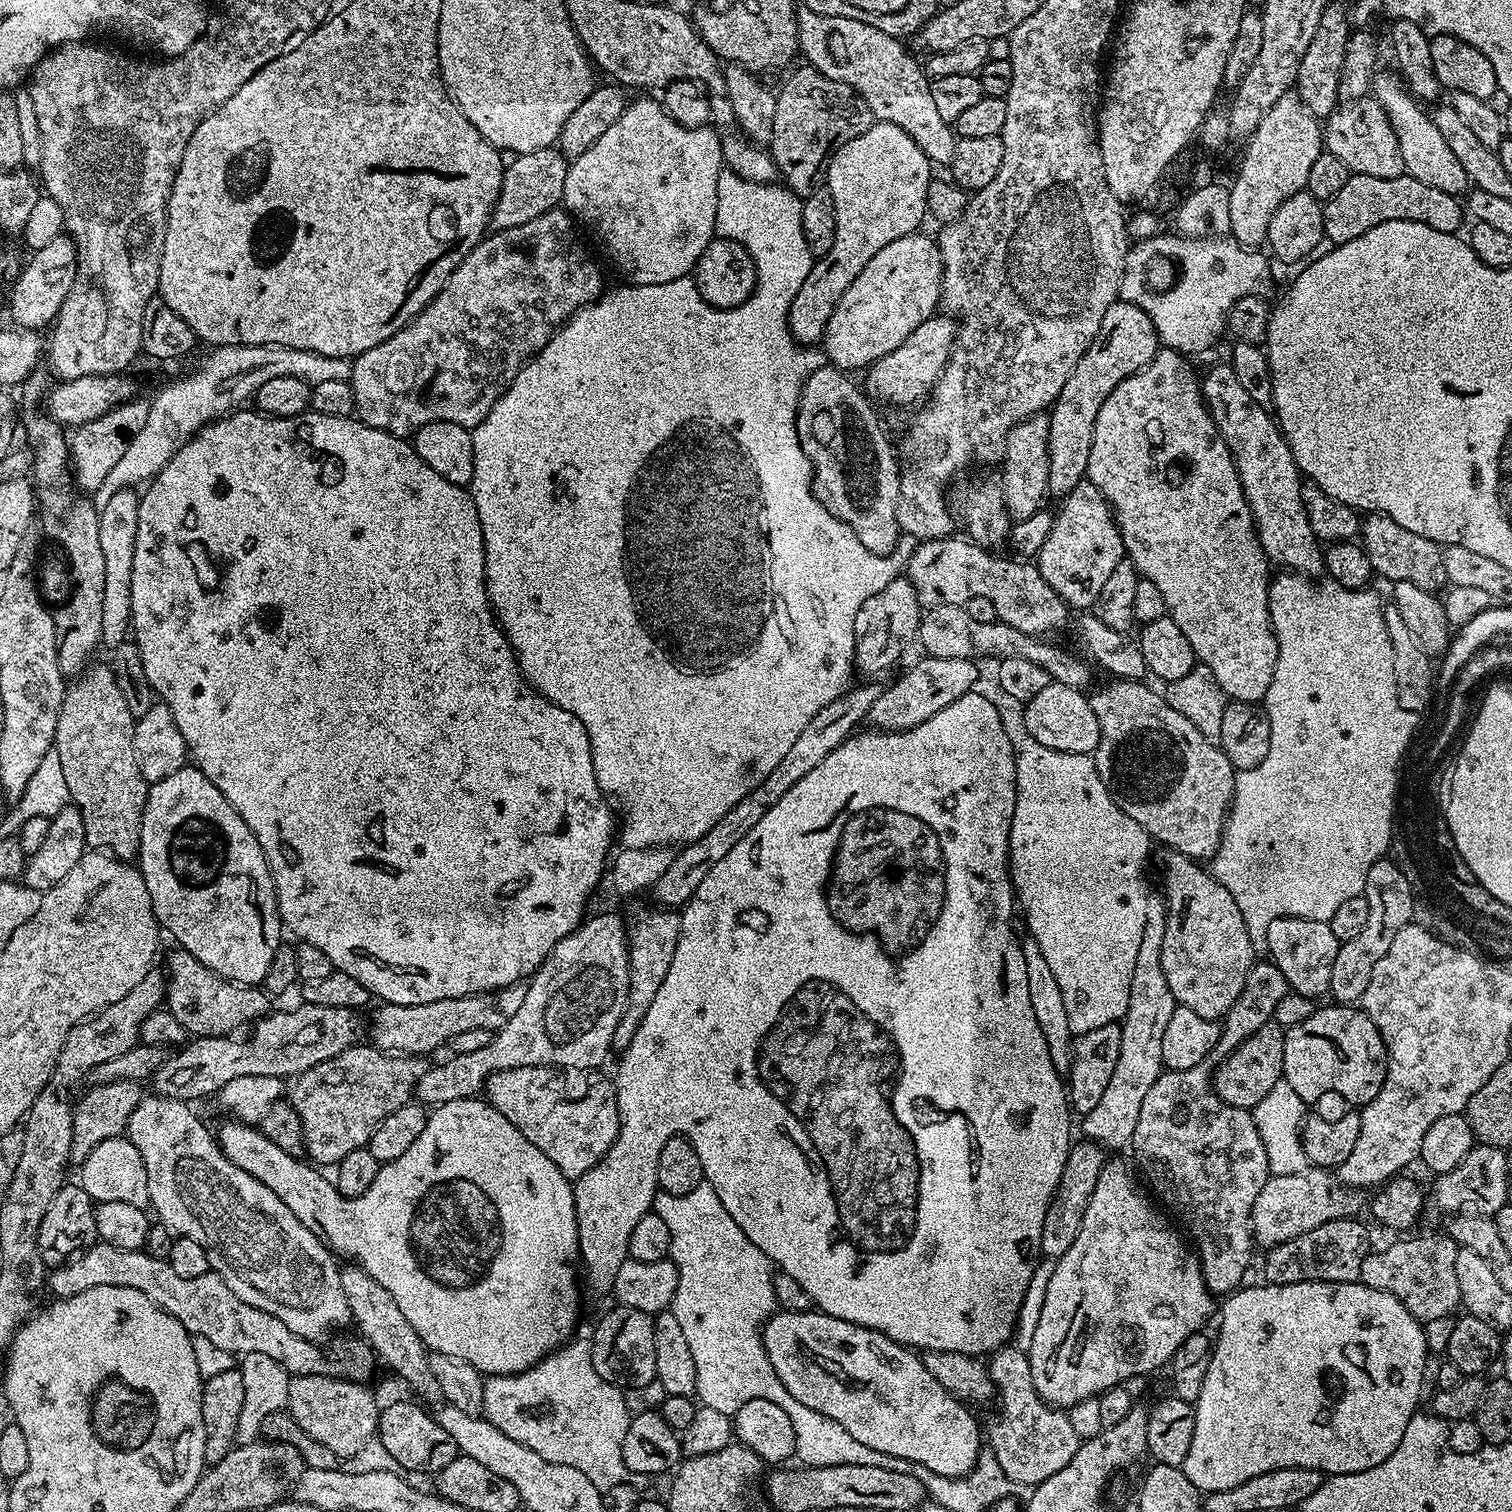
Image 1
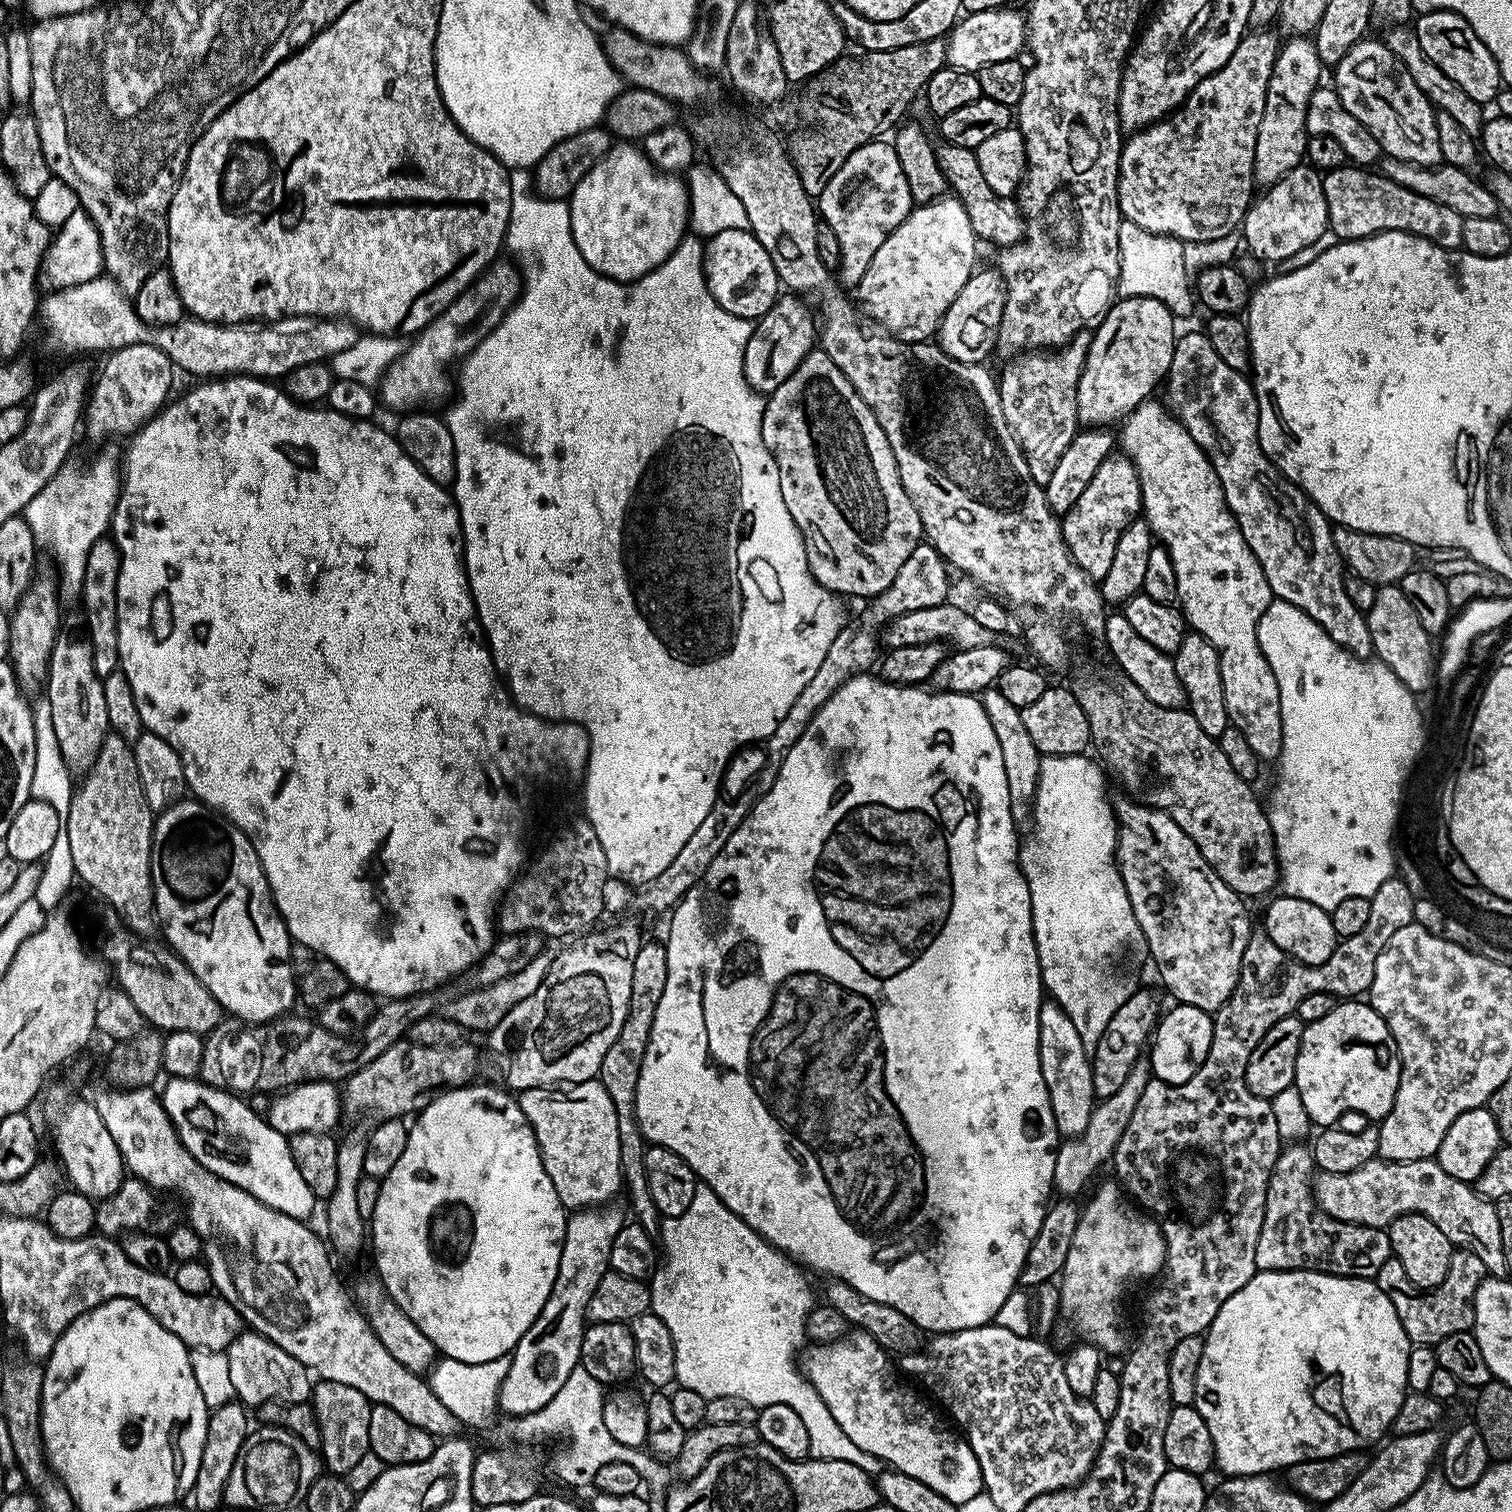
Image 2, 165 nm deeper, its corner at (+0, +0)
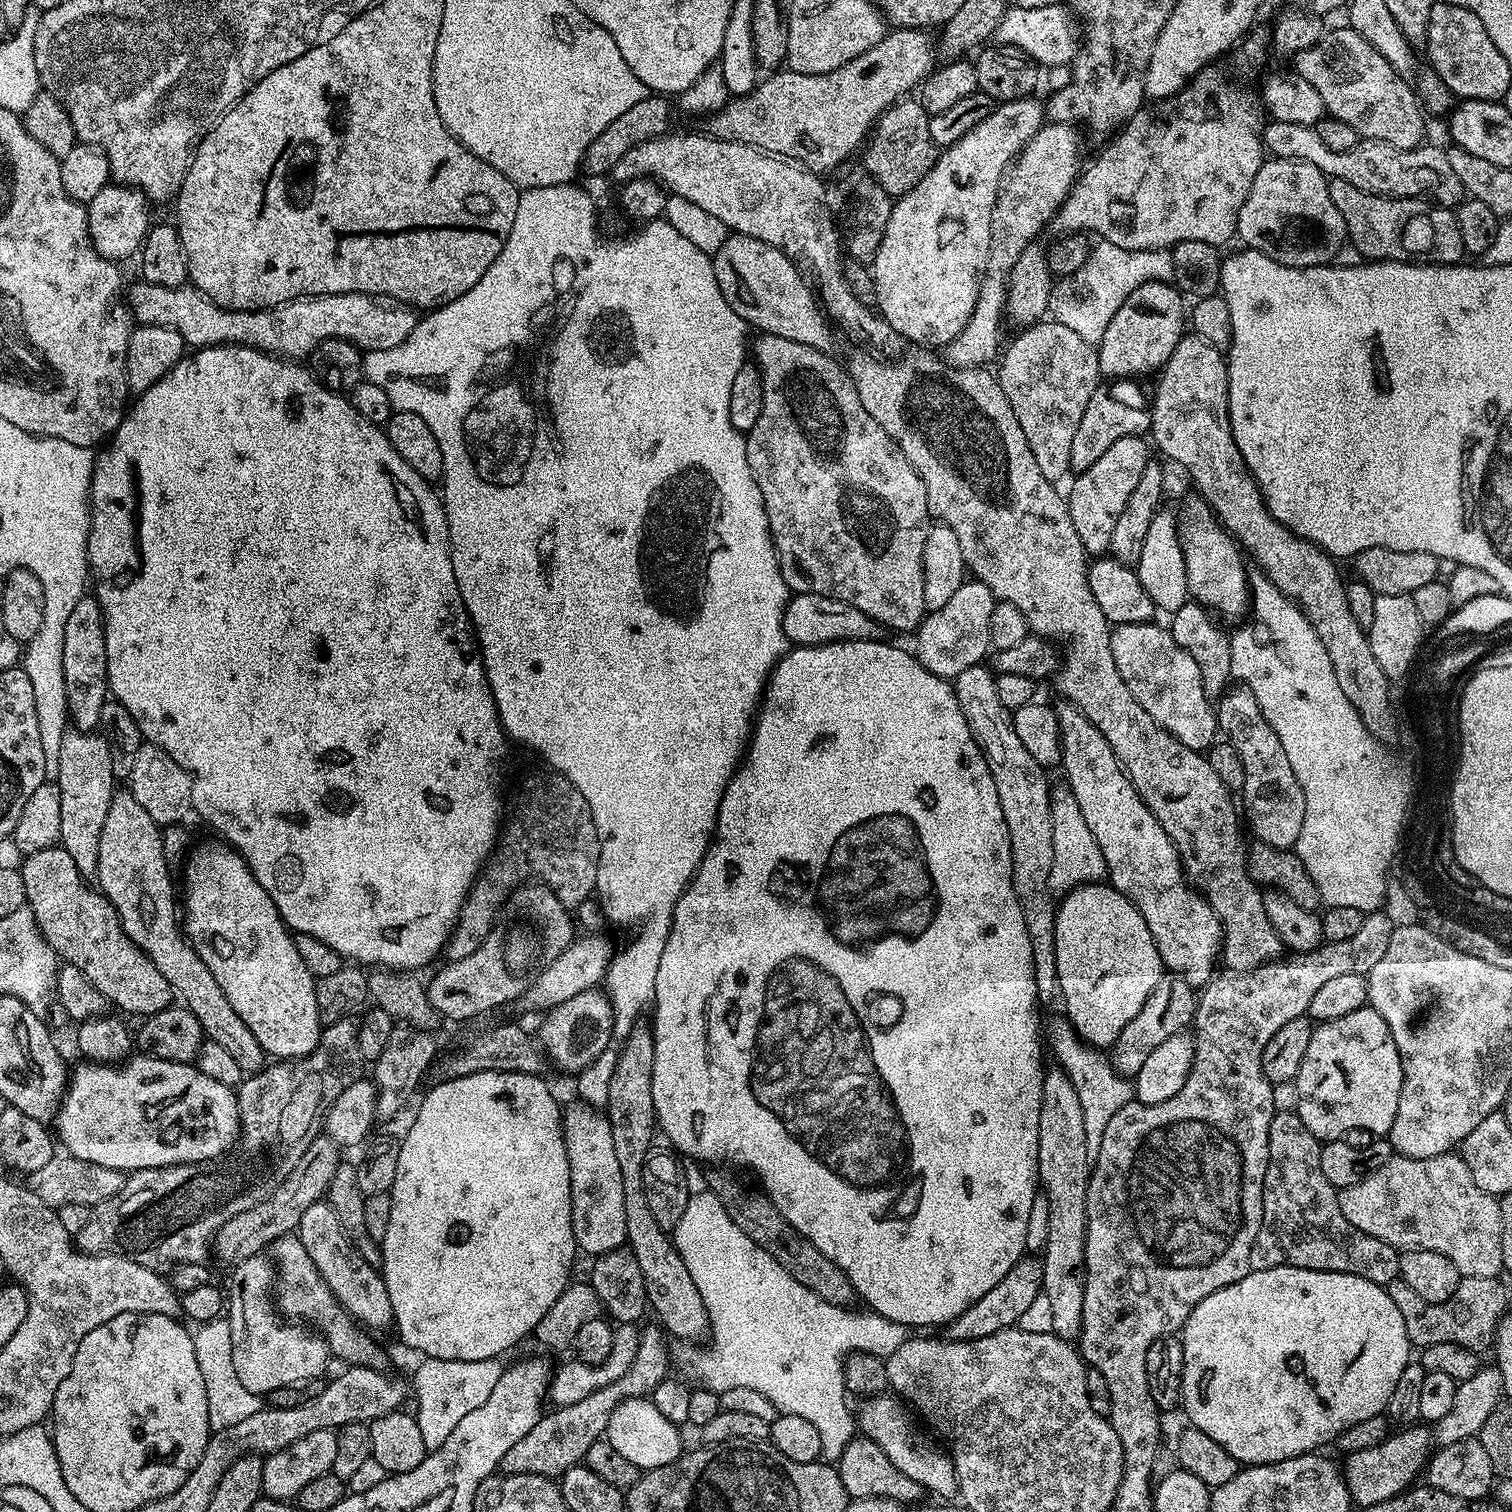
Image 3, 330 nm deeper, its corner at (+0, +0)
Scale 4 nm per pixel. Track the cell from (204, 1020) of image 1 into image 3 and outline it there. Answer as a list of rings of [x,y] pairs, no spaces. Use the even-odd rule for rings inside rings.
[[[57,846],[38,850],[24,856],[22,862],[24,864],[19,865],[19,870],[22,874],[22,886],[26,886],[26,905],[33,911],[42,938],[49,943],[63,963],[78,966],[78,970],[82,970],[82,974],[86,974],[92,985],[107,998],[109,1005],[117,1004],[121,1013],[129,1012],[132,1016],[147,1018],[173,1003],[174,993],[166,978],[158,974],[154,962],[150,962],[135,942],[128,939],[114,906],[104,897],[103,892],[86,885],[89,883],[86,883],[86,878],[78,870],[78,866],[74,866],[74,861],[64,848]]]

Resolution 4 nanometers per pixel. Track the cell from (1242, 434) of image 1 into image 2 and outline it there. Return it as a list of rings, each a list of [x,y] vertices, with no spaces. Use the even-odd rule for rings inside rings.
[[[1203,331],[1188,332],[1185,336],[1183,333],[1176,337],[1174,358],[1166,377],[1167,388],[1167,407],[1210,458],[1218,474],[1218,482],[1222,482],[1228,509],[1242,530],[1242,538],[1246,538],[1250,550],[1254,550],[1254,558],[1258,558],[1258,566],[1262,566],[1262,574],[1266,574],[1266,582],[1270,582],[1273,597],[1290,602],[1290,606],[1298,606],[1298,610],[1310,614],[1310,618],[1326,630],[1334,643],[1353,656],[1371,657],[1373,650],[1368,621],[1365,613],[1358,611],[1354,602],[1350,602],[1350,594],[1346,594],[1346,569],[1338,554],[1338,546],[1334,546],[1333,525],[1298,485],[1290,483],[1273,466],[1262,450],[1258,438],[1258,402],[1251,379],[1243,372],[1230,370],[1226,361],[1215,352],[1214,346],[1210,346],[1210,338]]]

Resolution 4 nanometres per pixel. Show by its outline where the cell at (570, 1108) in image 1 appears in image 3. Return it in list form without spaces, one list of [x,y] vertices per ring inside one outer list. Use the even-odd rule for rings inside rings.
[[[575,1102],[563,1109],[562,1127],[566,1154],[570,1162],[570,1194],[572,1195],[572,1229],[576,1247],[581,1253],[589,1252],[595,1258],[615,1248],[625,1247],[626,1194],[622,1194],[622,1170],[618,1170],[618,1158],[614,1154],[614,1134],[610,1134],[610,1122],[599,1107],[588,1103]]]

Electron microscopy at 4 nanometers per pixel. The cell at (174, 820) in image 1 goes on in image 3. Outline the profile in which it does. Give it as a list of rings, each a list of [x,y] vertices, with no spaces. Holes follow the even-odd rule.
[[[224,842],[216,843],[220,844],[200,844],[187,853],[184,892],[182,888],[182,931],[198,958],[210,966],[210,974],[214,974],[218,986],[222,986],[222,994],[226,994],[230,1006],[234,1006],[234,1014],[250,1026],[250,1034],[258,1038],[269,1057],[283,1062],[309,1056],[318,1046],[322,1031],[316,1001],[317,977],[306,970],[293,933],[278,914],[278,906],[274,906],[270,894],[266,894],[258,878],[254,878],[248,863],[235,848]]]

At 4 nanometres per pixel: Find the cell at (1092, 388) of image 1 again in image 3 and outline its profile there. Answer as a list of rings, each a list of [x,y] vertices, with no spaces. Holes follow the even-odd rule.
[[[1163,280],[1146,282],[1130,294],[1130,298],[1110,318],[1110,326],[1102,334],[1098,351],[1100,354],[1100,371],[1108,378],[1144,378],[1147,372],[1159,373],[1165,362],[1174,354],[1174,346],[1178,346],[1181,336],[1186,332],[1186,304],[1185,297],[1179,288]]]

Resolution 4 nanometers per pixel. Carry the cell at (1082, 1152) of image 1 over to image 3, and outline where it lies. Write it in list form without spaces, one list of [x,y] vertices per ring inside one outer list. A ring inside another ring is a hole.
[[[1022,1258],[994,1286],[994,1290],[986,1290],[982,1298],[974,1306],[962,1310],[958,1318],[954,1318],[946,1325],[946,1336],[950,1340],[973,1340],[986,1338],[986,1334],[998,1334],[1007,1328],[1015,1328],[1020,1323],[1022,1313],[1034,1302],[1034,1298],[1041,1296],[1043,1290],[1043,1266],[1036,1258]]]

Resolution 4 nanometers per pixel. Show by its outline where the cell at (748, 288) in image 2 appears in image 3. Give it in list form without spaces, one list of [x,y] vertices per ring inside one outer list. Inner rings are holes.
[[[732,234],[712,256],[712,265],[726,302],[730,302],[734,314],[741,316],[745,324],[760,328],[756,330],[769,336],[802,342],[819,352],[833,351],[836,340],[813,285],[796,261],[782,250],[758,238]]]

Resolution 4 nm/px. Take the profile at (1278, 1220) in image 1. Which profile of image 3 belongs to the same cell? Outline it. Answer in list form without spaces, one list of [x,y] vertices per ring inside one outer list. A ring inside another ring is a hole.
[[[1444,1152],[1434,1158],[1406,1158],[1393,1154],[1381,1168],[1374,1168],[1354,1186],[1339,1189],[1342,1214],[1350,1226],[1358,1226],[1362,1234],[1378,1238],[1397,1250],[1434,1250],[1454,1262],[1461,1277],[1499,1277],[1504,1272],[1502,1262],[1502,1214],[1499,1199],[1481,1190],[1470,1175],[1463,1155]]]

